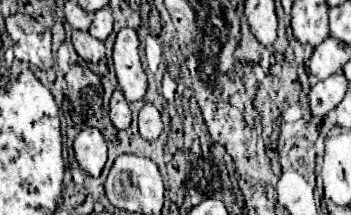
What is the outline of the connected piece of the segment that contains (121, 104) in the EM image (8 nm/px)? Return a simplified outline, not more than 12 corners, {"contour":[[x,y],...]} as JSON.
{"contour":[[120,88],[110,98],[110,118],[118,130],[130,126],[130,106]]}

